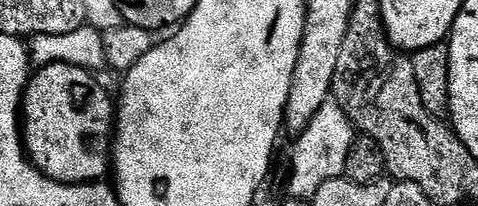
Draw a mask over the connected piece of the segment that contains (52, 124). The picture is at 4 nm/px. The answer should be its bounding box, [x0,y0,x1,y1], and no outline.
[26,62,118,184]

